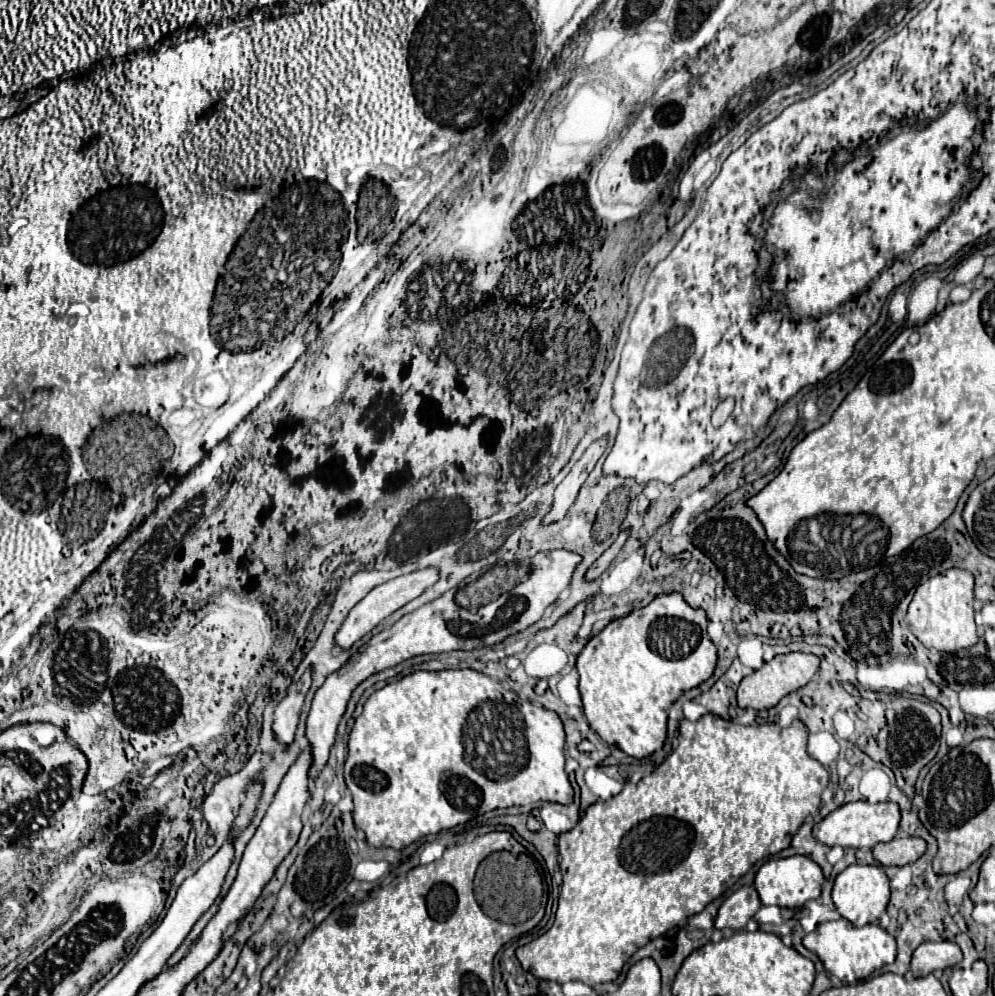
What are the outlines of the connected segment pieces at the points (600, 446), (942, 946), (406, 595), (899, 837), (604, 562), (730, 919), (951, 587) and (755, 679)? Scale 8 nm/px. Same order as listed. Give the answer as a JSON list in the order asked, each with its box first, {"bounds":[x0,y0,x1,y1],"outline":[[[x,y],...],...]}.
[{"bounds":[544,438,606,524],"outline":[[[600,438],[596,440],[594,444],[588,446],[588,450],[582,454],[582,458],[574,464],[574,468],[570,470],[570,474],[558,484],[556,492],[554,492],[554,504],[552,504],[552,510],[546,514],[544,518],[544,524],[550,524],[550,522],[556,522],[560,518],[566,516],[566,512],[570,510],[570,506],[574,504],[582,484],[586,482],[588,474],[594,470],[596,462],[600,460],[600,456],[604,454],[606,450],[606,438]]]},{"bounds":[912,942,962,978],"outline":[[[924,942],[914,950],[912,974],[916,978],[926,976],[934,970],[944,970],[962,960],[962,952],[954,942]]]},{"bounds":[336,566,438,648],"outline":[[[430,566],[430,568],[424,568],[424,570],[416,570],[416,572],[410,572],[406,576],[398,576],[386,584],[380,584],[376,586],[364,600],[360,600],[352,612],[348,614],[348,618],[344,620],[342,628],[338,630],[336,634],[336,642],[340,648],[350,648],[356,640],[360,640],[364,634],[368,634],[374,626],[378,626],[380,622],[384,622],[392,612],[400,610],[404,604],[408,604],[410,600],[418,598],[426,588],[430,588],[430,584],[436,584],[438,582],[438,568]]]},{"bounds":[872,830,926,866],"outline":[[[899,830],[890,842],[876,844],[872,848],[874,860],[882,866],[906,866],[916,862],[926,852],[926,842]]]},{"bounds":[586,530,630,580],"outline":[[[622,530],[620,534],[618,534],[618,538],[614,540],[614,544],[588,568],[588,572],[586,572],[586,580],[596,580],[610,564],[612,564],[612,560],[616,558],[616,554],[622,550],[622,546],[624,546],[624,542],[626,542],[626,538],[628,538],[628,534],[630,534],[630,530]]]},{"bounds":[714,886,760,930],"outline":[[[742,886],[738,888],[732,896],[728,896],[722,906],[718,908],[716,920],[714,920],[714,928],[724,930],[742,930],[746,926],[746,922],[758,912],[760,908],[760,898],[754,886]]]},{"bounds":[906,568,978,652],"outline":[[[950,568],[918,586],[906,614],[912,634],[926,646],[940,652],[956,652],[978,642],[974,624],[974,578],[970,572]]]},{"bounds":[738,652,820,710],"outline":[[[792,652],[784,656],[774,656],[770,662],[766,662],[760,670],[754,670],[750,676],[746,676],[738,686],[738,706],[740,708],[752,708],[752,710],[770,710],[776,706],[786,694],[802,688],[812,680],[812,676],[818,672],[820,660],[814,654],[802,654]]]}]

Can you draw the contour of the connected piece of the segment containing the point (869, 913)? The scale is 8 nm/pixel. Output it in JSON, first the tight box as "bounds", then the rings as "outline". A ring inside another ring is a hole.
{"bounds":[832,864,890,926],"outline":[[[852,864],[844,872],[840,872],[834,880],[832,888],[832,900],[838,910],[838,914],[846,920],[850,920],[854,926],[866,926],[870,922],[876,922],[882,912],[888,906],[890,900],[890,886],[888,886],[888,876],[878,868],[878,866],[862,866],[862,864]]]}

